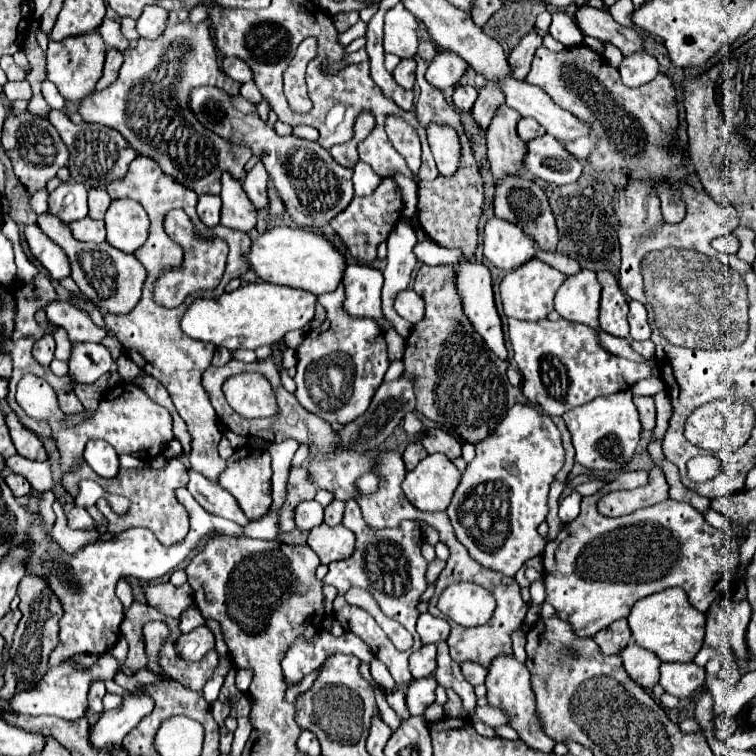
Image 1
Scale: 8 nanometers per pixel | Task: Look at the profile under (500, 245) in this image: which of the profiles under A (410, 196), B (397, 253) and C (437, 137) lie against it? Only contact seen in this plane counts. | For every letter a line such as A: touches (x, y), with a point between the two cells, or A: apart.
A: apart
B: apart
C: apart

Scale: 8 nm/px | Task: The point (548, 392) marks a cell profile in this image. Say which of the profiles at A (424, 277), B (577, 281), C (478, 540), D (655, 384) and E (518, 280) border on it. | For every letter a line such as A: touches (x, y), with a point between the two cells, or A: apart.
A: touches (523, 396)
B: touches (580, 323)
C: touches (540, 409)
D: touches (640, 379)
E: touches (527, 320)

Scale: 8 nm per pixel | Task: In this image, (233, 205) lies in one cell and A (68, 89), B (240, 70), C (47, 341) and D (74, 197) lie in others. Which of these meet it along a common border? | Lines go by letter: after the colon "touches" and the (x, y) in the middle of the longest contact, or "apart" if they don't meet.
A: apart
B: apart
C: apart
D: apart

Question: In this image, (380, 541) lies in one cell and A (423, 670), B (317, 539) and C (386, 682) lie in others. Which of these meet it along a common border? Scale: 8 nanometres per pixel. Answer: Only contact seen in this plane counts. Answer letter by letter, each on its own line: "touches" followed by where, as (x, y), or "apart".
A: touches (408, 660)
B: touches (354, 546)
C: touches (392, 677)

